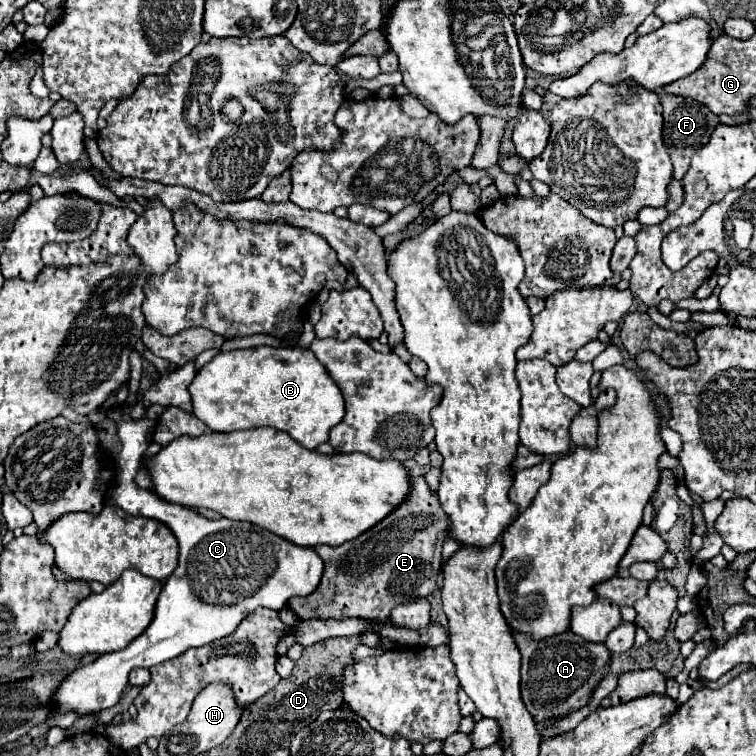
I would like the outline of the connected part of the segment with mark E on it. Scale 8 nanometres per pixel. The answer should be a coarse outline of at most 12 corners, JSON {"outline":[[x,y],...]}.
{"outline":[[422,476],[324,560],[300,620],[388,620],[436,588],[448,520]]}

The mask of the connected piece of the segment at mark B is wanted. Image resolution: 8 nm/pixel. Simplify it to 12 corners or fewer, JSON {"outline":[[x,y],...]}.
{"outline":[[308,348],[216,354],[190,384],[214,432],[272,426],[308,450],[344,396]]}

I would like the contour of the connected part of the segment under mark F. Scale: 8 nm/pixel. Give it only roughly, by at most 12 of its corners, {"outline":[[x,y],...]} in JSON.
{"outline":[[660,94],[674,178],[720,120],[692,98]]}

